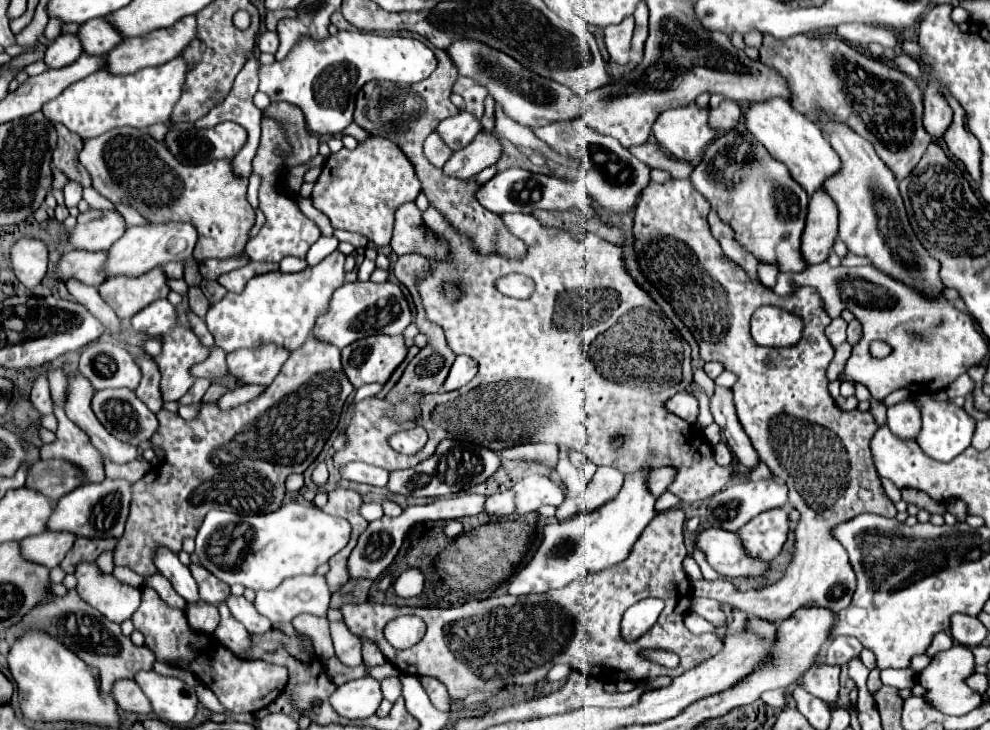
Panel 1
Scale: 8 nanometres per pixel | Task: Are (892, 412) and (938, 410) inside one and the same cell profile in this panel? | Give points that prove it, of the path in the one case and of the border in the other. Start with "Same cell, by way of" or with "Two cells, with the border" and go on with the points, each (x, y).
Two cells, with the border (915, 401), (917, 402), (917, 405), (920, 407), (920, 412), (922, 415), (921, 432), (918, 432), (918, 439), (916, 441)

